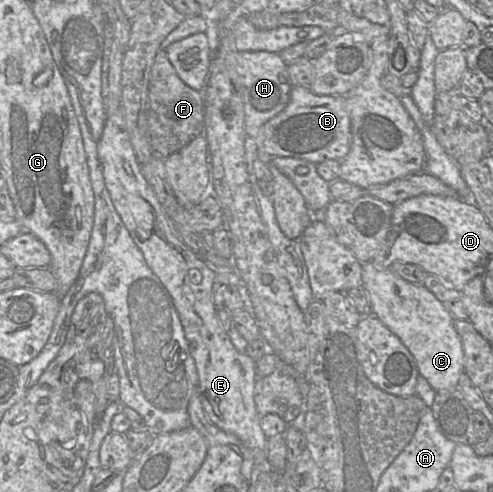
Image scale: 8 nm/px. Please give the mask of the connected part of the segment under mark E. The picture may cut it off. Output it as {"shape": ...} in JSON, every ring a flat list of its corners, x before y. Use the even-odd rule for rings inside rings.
{"shape":[[122,110,106,118,98,142,98,158,106,189,117,213,147,265,172,298,196,363,198,390,208,417,223,431,237,436,254,453,257,468,271,469,267,461,267,437,262,431,261,416,254,401,258,379,256,361,235,348,218,318,212,298,213,283,227,284,230,291,239,292,242,283,240,276,236,272,214,272,173,233,156,194,142,174,125,128]]}

